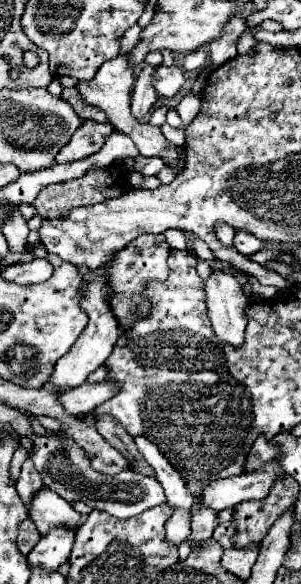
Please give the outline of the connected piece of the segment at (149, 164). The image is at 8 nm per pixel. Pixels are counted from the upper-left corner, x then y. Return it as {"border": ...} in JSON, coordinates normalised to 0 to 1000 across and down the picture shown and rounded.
{"border":[[[458,265],[449,271],[442,291],[488,301],[518,301],[532,291],[545,286],[545,277],[525,269],[478,269]]]}

